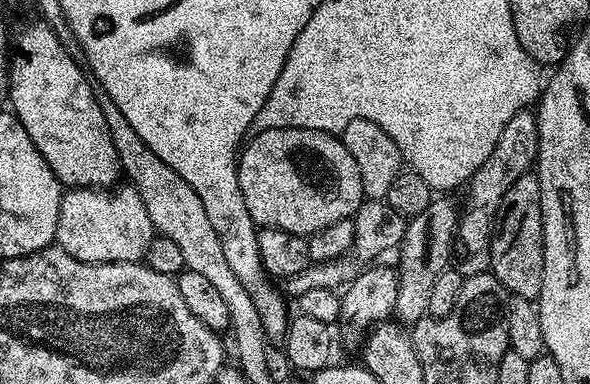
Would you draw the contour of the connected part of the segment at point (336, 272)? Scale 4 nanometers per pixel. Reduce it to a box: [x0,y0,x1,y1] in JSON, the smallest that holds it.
[286,199,407,297]

